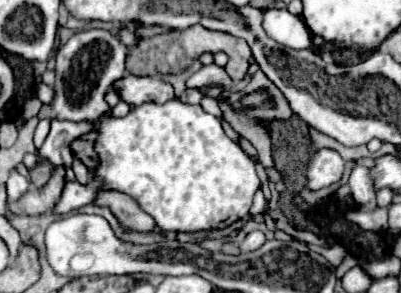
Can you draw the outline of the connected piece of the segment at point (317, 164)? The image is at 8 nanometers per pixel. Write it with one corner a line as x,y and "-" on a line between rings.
318,150
310,164
308,164
308,188
310,190
320,190
324,186
332,186
340,182
344,174
344,160
340,158
338,152
334,150

